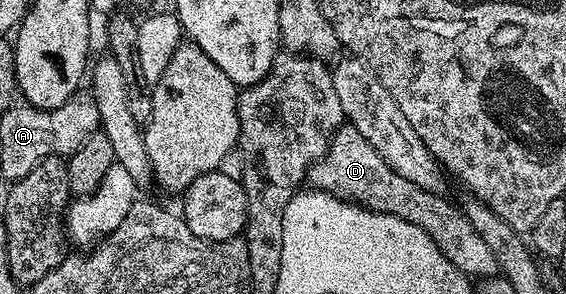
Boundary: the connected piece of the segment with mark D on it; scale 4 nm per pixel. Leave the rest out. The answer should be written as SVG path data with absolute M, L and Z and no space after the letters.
M343 125L334 132L330 148L310 167L308 183L313 190L326 191L329 195L338 195L342 199L351 200L370 211L379 211L400 217L412 225L422 227L436 241L440 253L456 265L464 274L471 277L485 277L499 274L496 257L492 257L492 249L488 249L484 237L474 231L472 221L468 221L465 212L457 202L449 203L446 195L437 195L425 191L420 185L414 185L405 177L400 177L386 164L385 160L356 133L356 129Z

